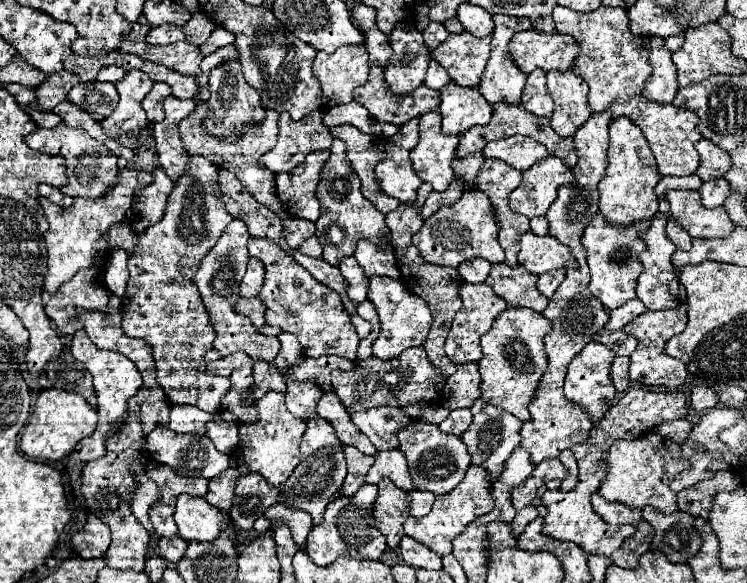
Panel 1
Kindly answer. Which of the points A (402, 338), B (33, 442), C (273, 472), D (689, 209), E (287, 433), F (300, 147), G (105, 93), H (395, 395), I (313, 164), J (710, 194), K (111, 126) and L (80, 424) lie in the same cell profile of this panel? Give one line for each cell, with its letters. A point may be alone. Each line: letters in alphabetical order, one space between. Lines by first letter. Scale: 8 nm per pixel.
A
B L
C E
D
F
G
H
I
J
K

